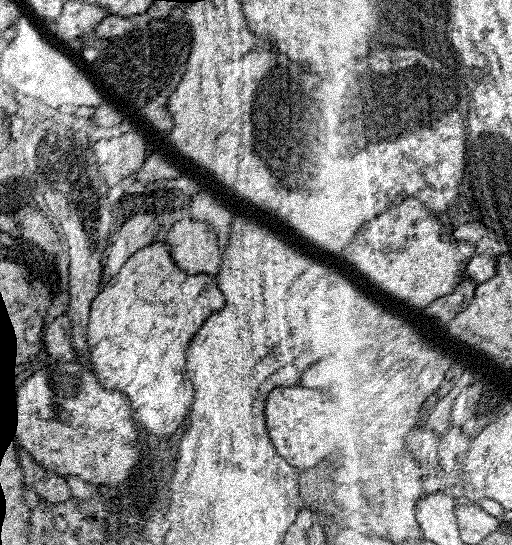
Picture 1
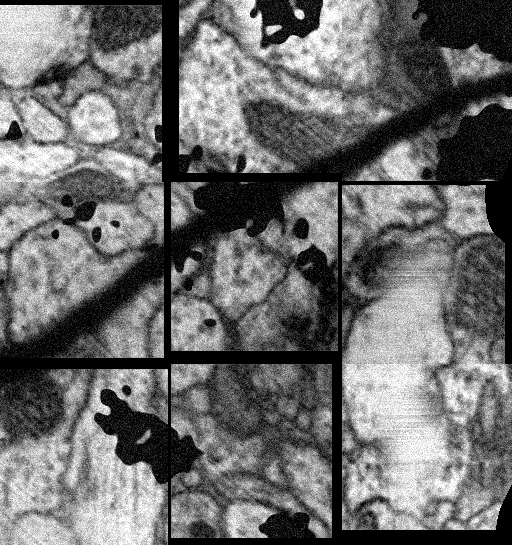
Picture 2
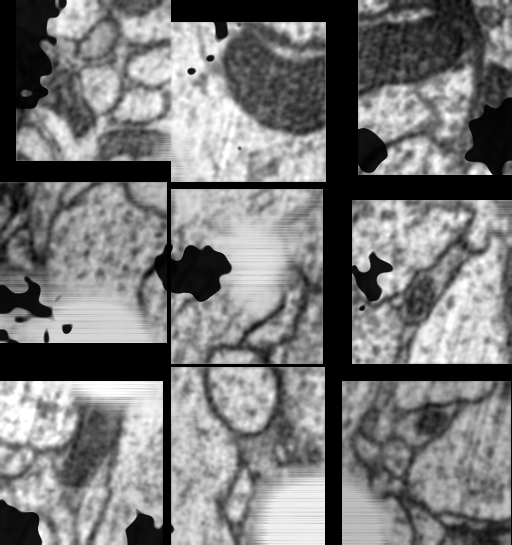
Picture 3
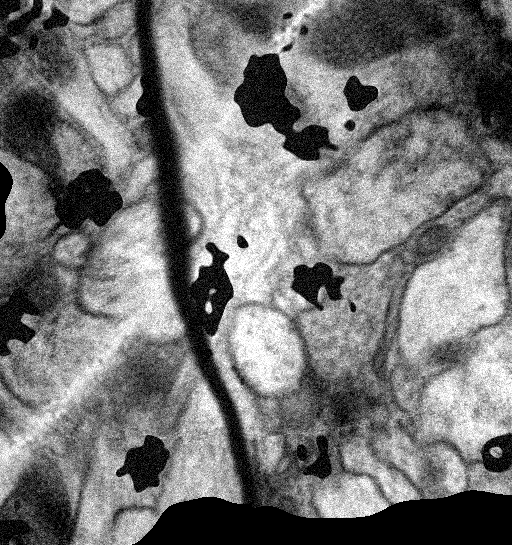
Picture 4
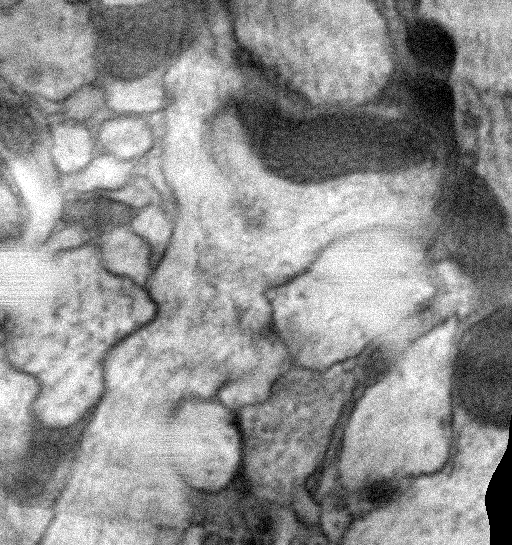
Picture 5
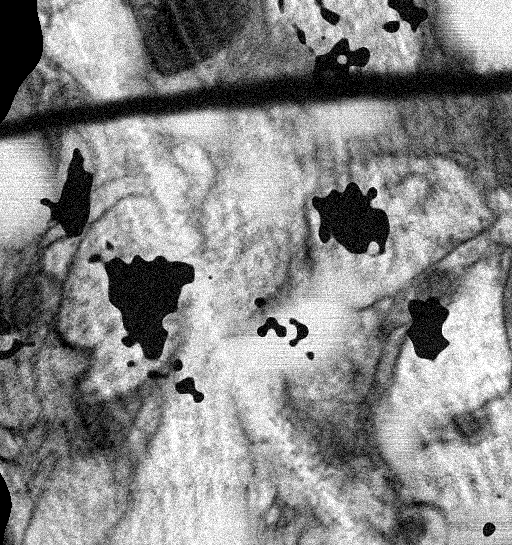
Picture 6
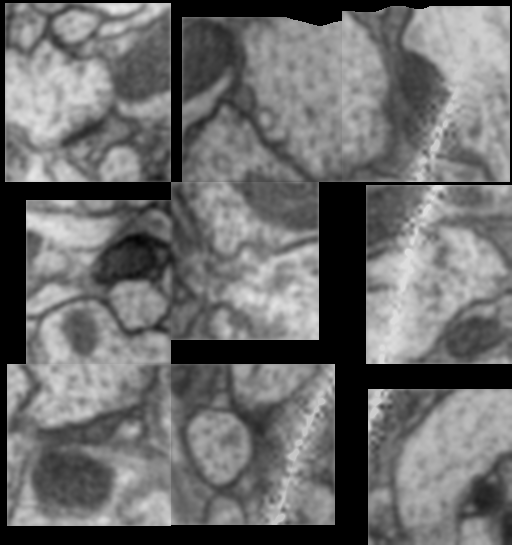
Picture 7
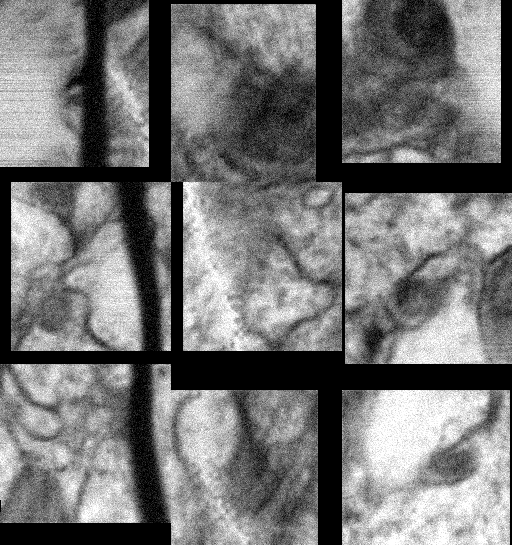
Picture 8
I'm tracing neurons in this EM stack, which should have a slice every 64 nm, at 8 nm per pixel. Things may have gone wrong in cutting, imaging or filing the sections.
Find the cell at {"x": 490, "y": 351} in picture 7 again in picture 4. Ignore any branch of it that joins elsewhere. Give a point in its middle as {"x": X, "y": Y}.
{"x": 432, "y": 239}

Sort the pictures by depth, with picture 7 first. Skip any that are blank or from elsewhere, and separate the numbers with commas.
7, 2, 8, 6, 4, 5, 3, 1

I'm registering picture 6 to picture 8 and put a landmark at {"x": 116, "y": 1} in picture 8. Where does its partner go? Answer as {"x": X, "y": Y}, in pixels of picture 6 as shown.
{"x": 197, "y": 45}

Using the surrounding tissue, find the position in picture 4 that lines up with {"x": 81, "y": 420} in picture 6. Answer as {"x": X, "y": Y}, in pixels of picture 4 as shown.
{"x": 119, "y": 360}

